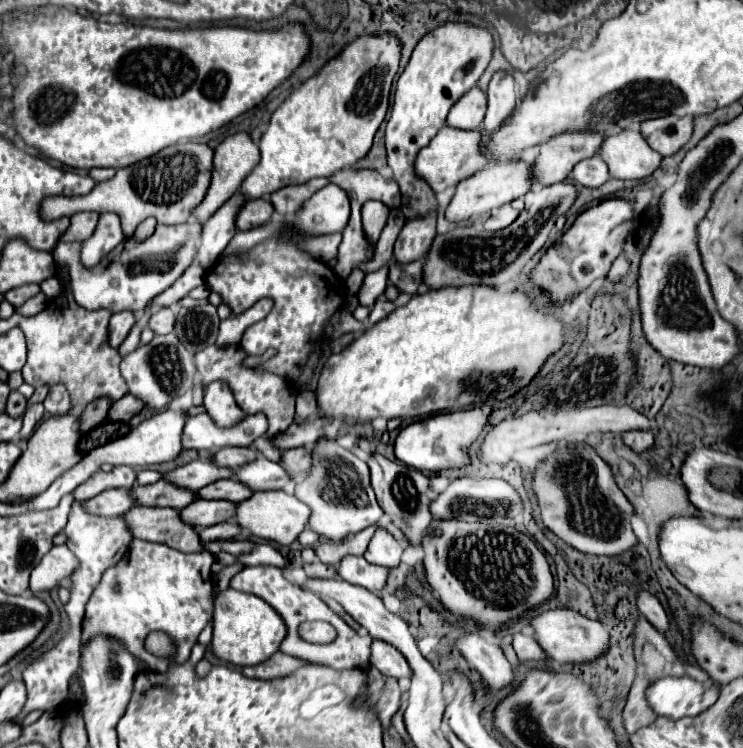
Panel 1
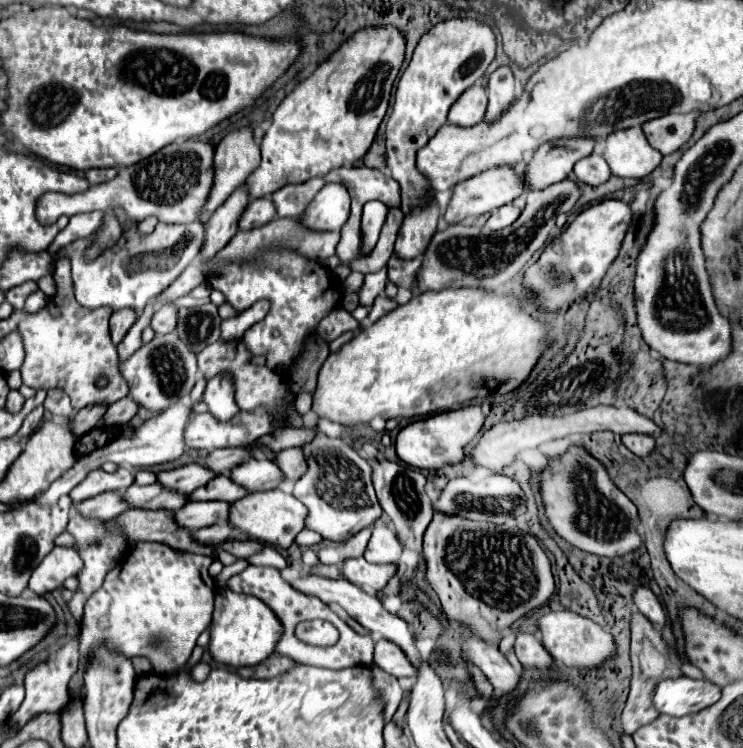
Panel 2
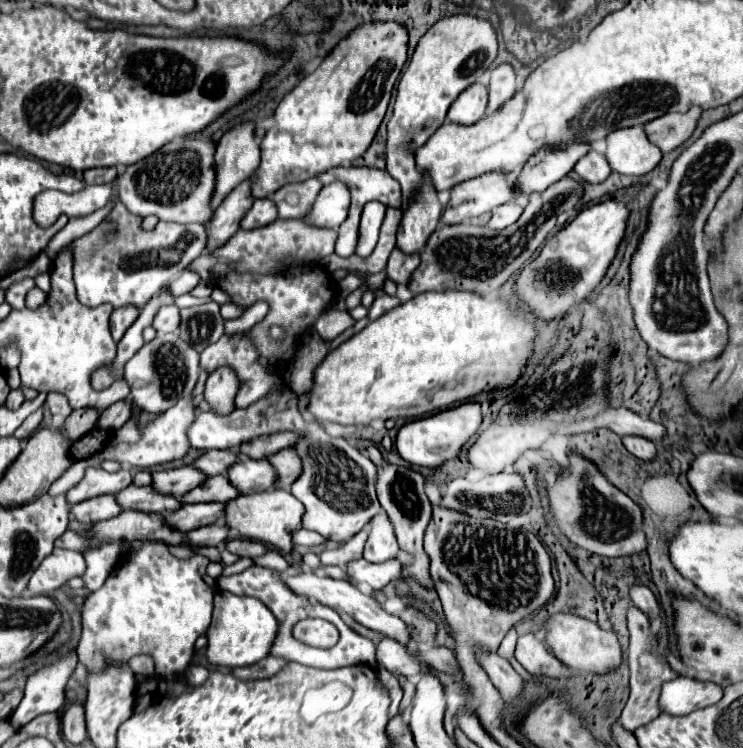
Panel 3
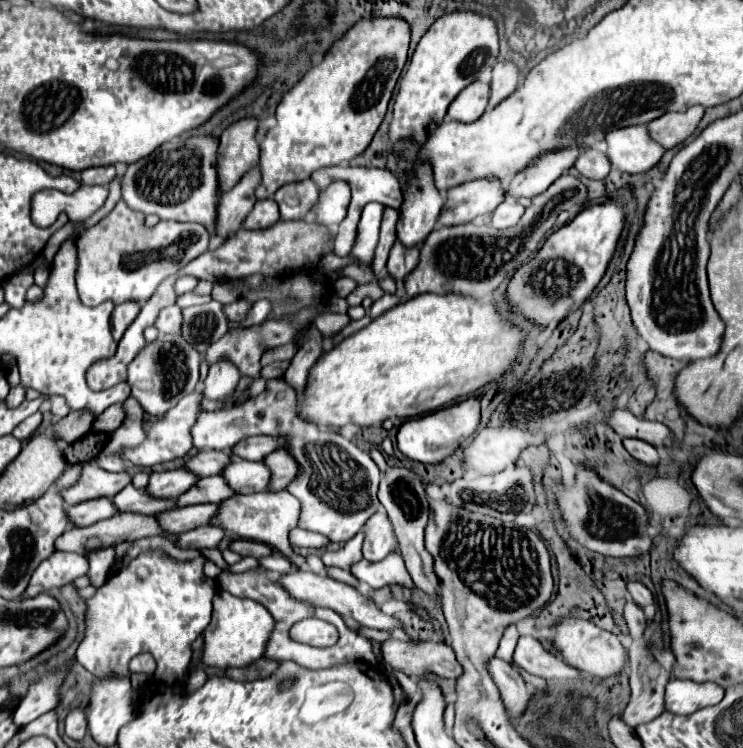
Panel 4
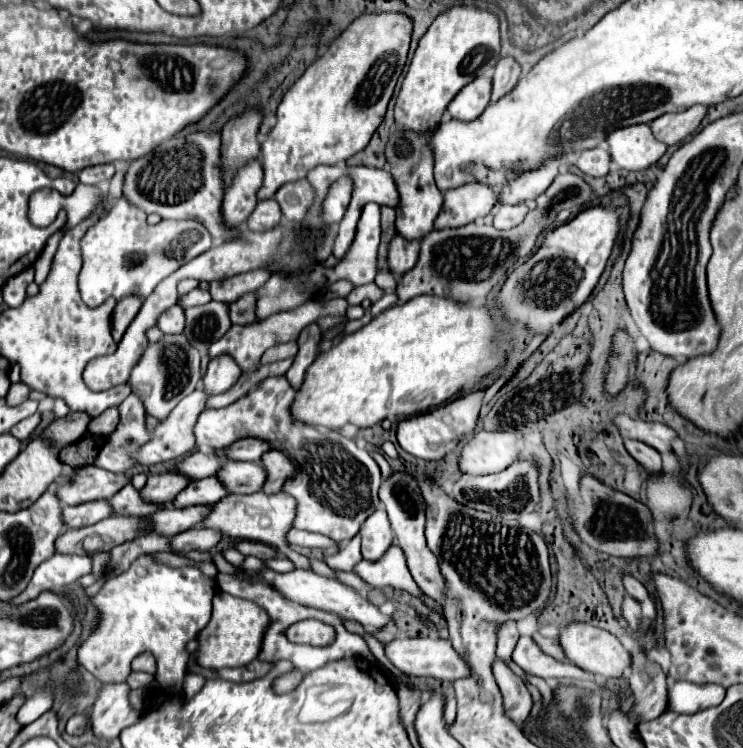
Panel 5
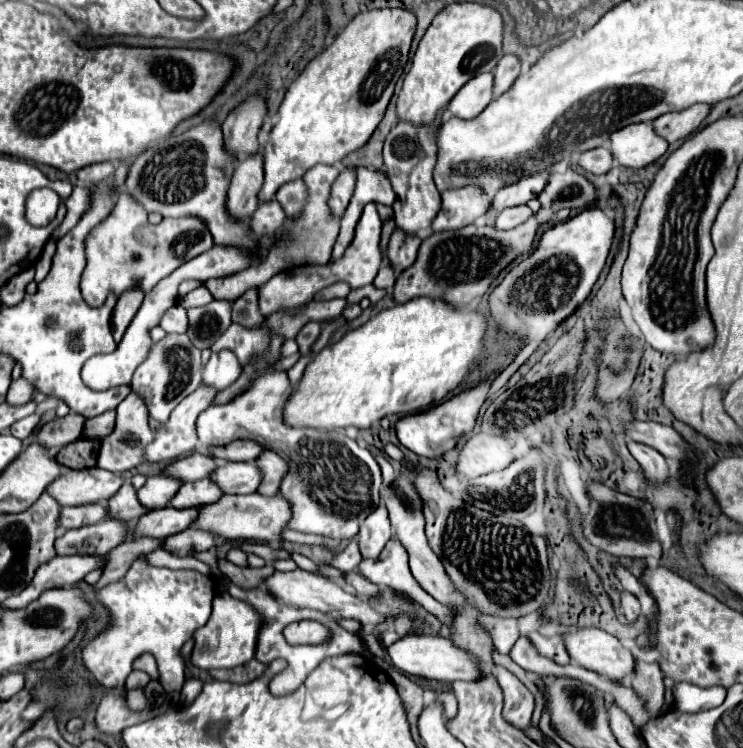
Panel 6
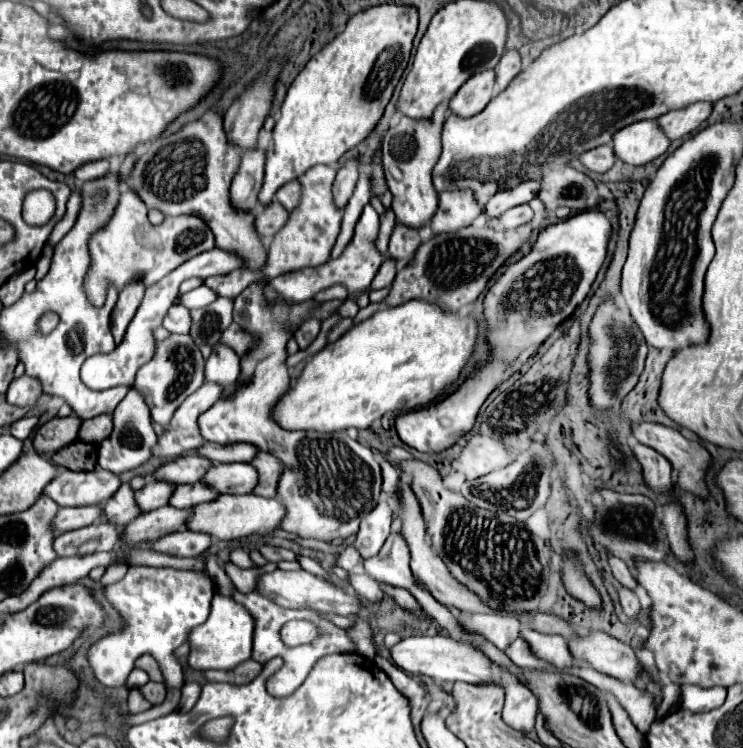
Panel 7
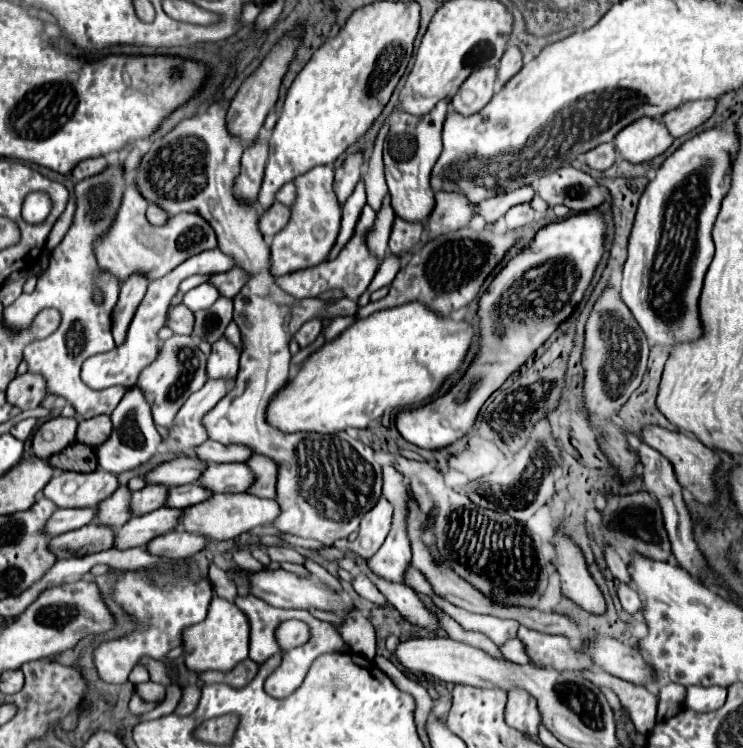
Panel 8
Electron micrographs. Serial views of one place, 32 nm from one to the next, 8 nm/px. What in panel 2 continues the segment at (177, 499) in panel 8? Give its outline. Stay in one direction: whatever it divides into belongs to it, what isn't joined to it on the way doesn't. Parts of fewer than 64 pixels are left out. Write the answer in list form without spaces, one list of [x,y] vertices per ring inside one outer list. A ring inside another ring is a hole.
[[[214,476],[206,486],[196,488],[188,494],[188,500],[222,500],[236,502],[246,494],[244,488],[234,484],[228,476]]]

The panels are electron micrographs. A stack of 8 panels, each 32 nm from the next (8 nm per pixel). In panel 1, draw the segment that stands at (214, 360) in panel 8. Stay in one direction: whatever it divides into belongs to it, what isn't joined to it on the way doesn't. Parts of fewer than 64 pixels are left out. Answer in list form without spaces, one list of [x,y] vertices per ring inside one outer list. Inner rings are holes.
[[[208,384],[204,390],[204,406],[218,426],[234,426],[244,418],[228,384]]]

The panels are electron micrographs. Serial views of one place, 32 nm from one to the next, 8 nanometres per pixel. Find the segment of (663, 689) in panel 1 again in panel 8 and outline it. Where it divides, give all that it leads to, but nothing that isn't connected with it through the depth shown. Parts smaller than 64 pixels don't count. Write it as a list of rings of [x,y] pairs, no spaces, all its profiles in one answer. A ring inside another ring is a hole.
[[[688,686],[688,694],[684,700],[684,706],[696,712],[710,712],[718,710],[726,702],[726,688],[712,686],[712,688],[700,688],[700,686]]]

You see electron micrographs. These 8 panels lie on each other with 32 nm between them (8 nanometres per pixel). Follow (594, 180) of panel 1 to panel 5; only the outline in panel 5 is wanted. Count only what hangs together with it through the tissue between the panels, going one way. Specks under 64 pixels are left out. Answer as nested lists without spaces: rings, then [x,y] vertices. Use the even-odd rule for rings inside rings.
[[[592,148],[592,150],[584,150],[578,160],[576,160],[576,166],[584,172],[584,174],[590,174],[590,176],[606,176],[610,172],[610,166],[612,166],[612,158],[608,156],[606,150],[602,148]]]

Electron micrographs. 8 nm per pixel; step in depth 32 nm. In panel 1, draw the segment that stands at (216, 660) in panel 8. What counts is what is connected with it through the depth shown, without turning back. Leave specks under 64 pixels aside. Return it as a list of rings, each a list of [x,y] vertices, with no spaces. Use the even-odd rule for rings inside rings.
[[[224,590],[214,600],[214,620],[212,620],[212,652],[222,662],[234,666],[256,666],[278,652],[280,642],[286,636],[286,626],[270,604],[254,594],[244,594],[238,590]]]

